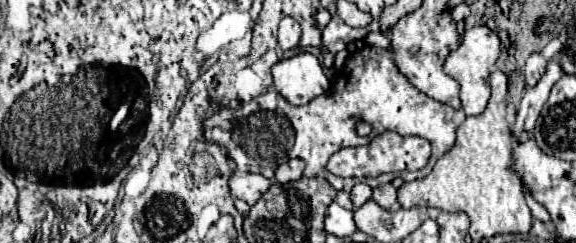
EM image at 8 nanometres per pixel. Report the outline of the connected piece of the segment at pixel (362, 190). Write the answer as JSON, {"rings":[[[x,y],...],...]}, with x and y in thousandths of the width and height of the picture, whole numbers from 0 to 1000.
{"rings":[[[616,757],[613,782],[609,782],[609,823],[613,823],[613,848],[623,856],[630,848],[637,823],[644,815],[644,765],[641,757]]]}

